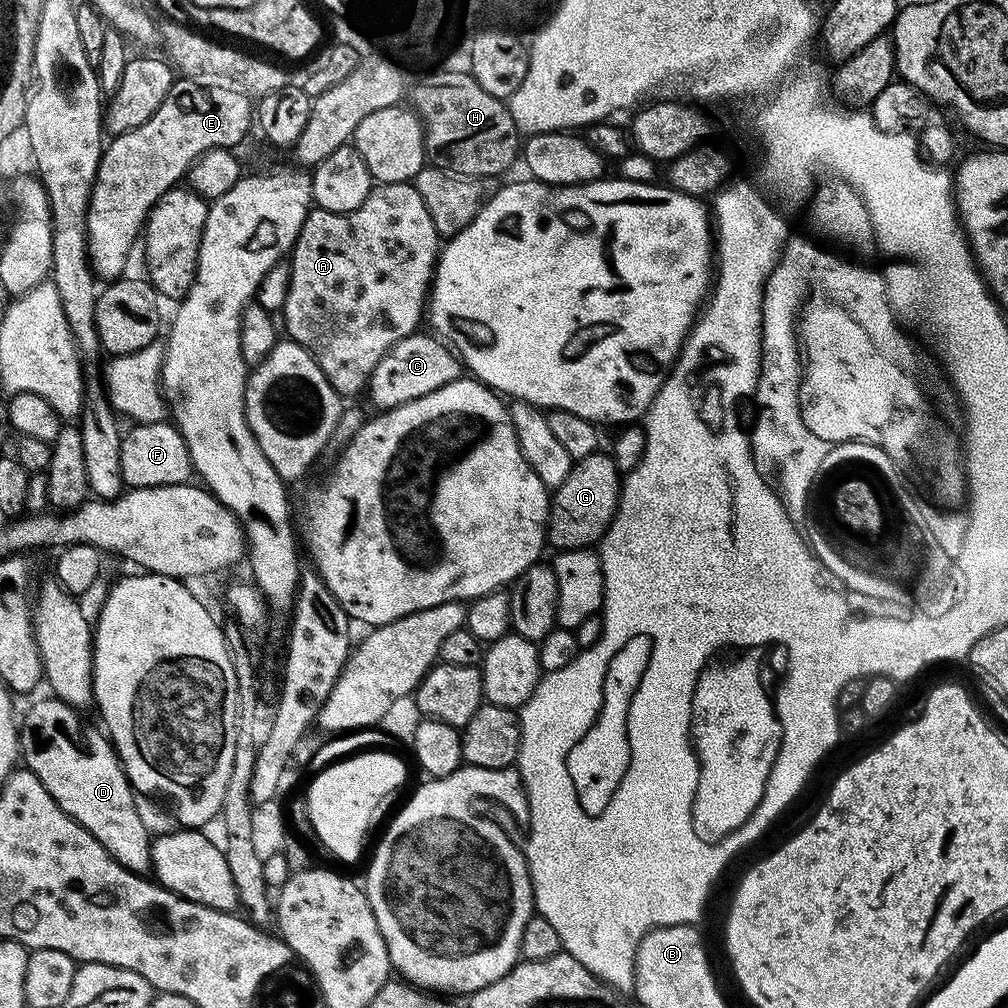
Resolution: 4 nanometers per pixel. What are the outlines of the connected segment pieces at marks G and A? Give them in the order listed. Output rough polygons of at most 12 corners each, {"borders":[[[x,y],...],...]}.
{"borders":[[[596,451],[550,500],[553,549],[595,545],[612,525],[622,474]],[[415,183],[313,207],[282,309],[342,398],[426,316]]]}

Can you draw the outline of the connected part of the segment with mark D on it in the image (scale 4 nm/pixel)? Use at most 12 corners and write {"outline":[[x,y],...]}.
{"outline":[[57,698],[18,748],[71,820],[119,864],[152,867],[120,757]]}

